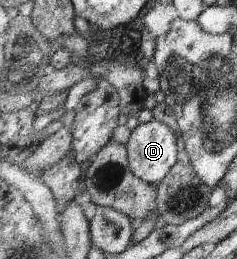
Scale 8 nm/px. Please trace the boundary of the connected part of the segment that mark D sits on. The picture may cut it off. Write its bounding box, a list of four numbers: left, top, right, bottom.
[127,120,180,186]

